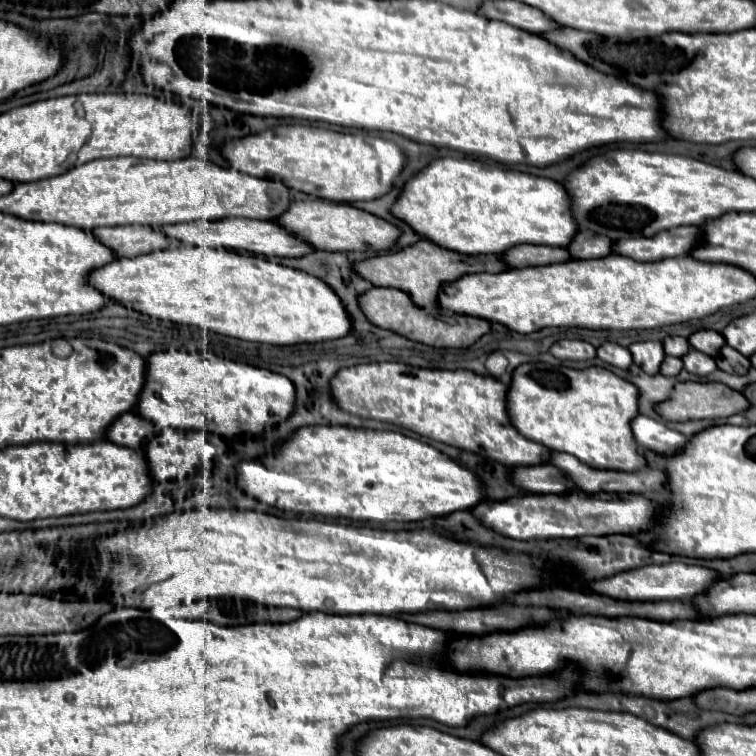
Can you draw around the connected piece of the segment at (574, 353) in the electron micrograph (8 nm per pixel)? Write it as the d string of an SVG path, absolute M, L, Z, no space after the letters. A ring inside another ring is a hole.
M563 339L557 341L555 345L551 345L549 353L561 361L569 359L569 361L587 361L595 357L595 347L585 343L585 341L577 341L577 339Z

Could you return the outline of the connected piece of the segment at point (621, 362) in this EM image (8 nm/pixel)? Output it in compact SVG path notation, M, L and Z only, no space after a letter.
M603 343L599 349L597 349L597 357L613 367L619 367L619 369L629 369L629 365L633 363L631 361L631 353L629 349L617 345L617 343Z

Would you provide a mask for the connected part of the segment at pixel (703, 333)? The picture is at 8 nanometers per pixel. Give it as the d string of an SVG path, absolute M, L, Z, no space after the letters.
M701 329L701 331L695 331L693 335L689 335L689 345L709 357L717 357L721 345L725 343L723 335L717 333L717 331L709 331L709 329Z

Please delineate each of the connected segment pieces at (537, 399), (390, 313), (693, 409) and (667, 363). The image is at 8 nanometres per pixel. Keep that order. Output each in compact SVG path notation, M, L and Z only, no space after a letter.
M527 363L513 373L507 409L511 409L515 427L531 441L575 455L593 469L637 471L647 467L647 459L631 431L631 421L639 415L639 395L631 381L603 367L575 371L547 363Z
M371 287L363 295L359 295L357 303L359 303L361 311L365 313L365 317L369 319L369 323L373 323L375 327L389 329L397 335L411 339L411 341L417 341L417 343L423 343L423 345L429 345L429 347L437 347L437 349L469 347L481 335L489 333L489 327L491 327L489 321L483 321L483 319L477 319L477 317L463 317L463 315L455 315L455 313L419 309L411 303L411 297L403 291L399 291L399 289Z
M687 381L677 383L673 389L673 395L669 401L659 405L659 413L663 413L663 419L667 421L695 421L695 419L721 419L735 413L743 413L749 409L749 401L743 393L733 391L731 387L723 383L699 383L699 381Z
M665 357L665 361L661 363L661 375L667 377L677 377L681 369L683 369L683 361L677 357Z

